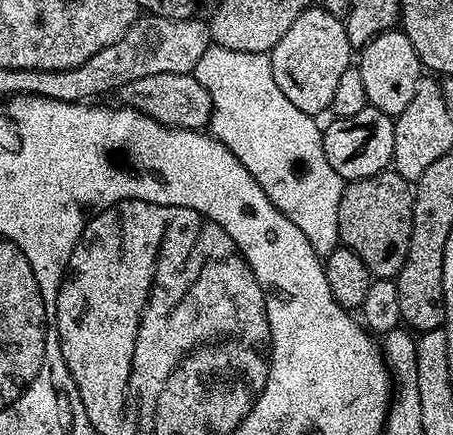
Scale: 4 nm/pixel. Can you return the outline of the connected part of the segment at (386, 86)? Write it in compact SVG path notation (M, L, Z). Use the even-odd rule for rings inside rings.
M401 30L382 32L363 45L357 56L357 67L365 82L368 105L392 118L399 116L401 110L409 106L421 79L419 56L413 50L413 42L409 42L409 38Z

